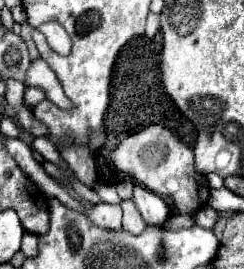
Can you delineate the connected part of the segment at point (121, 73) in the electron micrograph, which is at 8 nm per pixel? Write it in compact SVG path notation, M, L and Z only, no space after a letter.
M160 35L154 39L148 37L136 37L130 41L122 55L116 61L114 73L112 73L112 91L110 91L110 107L106 113L106 133L114 135L130 135L140 131L142 127L150 123L166 123L168 129L172 129L184 143L190 147L196 143L196 127L192 127L192 121L186 119L180 109L172 103L170 95L162 87L160 79L160 49L162 39Z

